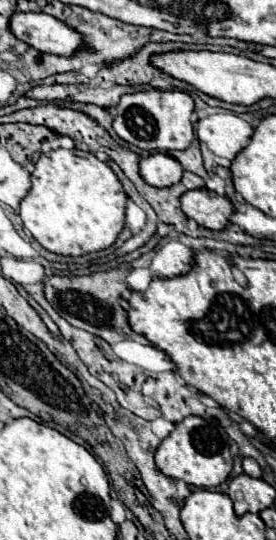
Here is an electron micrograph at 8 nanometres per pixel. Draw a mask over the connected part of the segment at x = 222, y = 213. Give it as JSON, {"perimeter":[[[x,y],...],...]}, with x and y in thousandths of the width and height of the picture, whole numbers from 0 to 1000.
{"perimeter":[[[750,348],[685,352],[656,363],[656,389],[721,419],[757,426],[808,426],[844,396],[844,378],[822,363],[793,363]]]}

